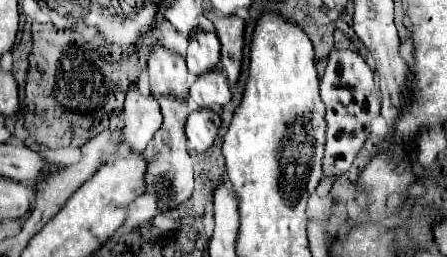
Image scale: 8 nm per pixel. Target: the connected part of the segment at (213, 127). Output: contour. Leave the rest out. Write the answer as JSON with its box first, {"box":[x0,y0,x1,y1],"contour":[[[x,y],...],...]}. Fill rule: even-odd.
{"box":[185,109,221,153],"contour":[[[197,109],[195,113],[191,113],[185,125],[189,149],[195,153],[205,153],[213,145],[219,127],[221,127],[221,119],[211,109]]]}

